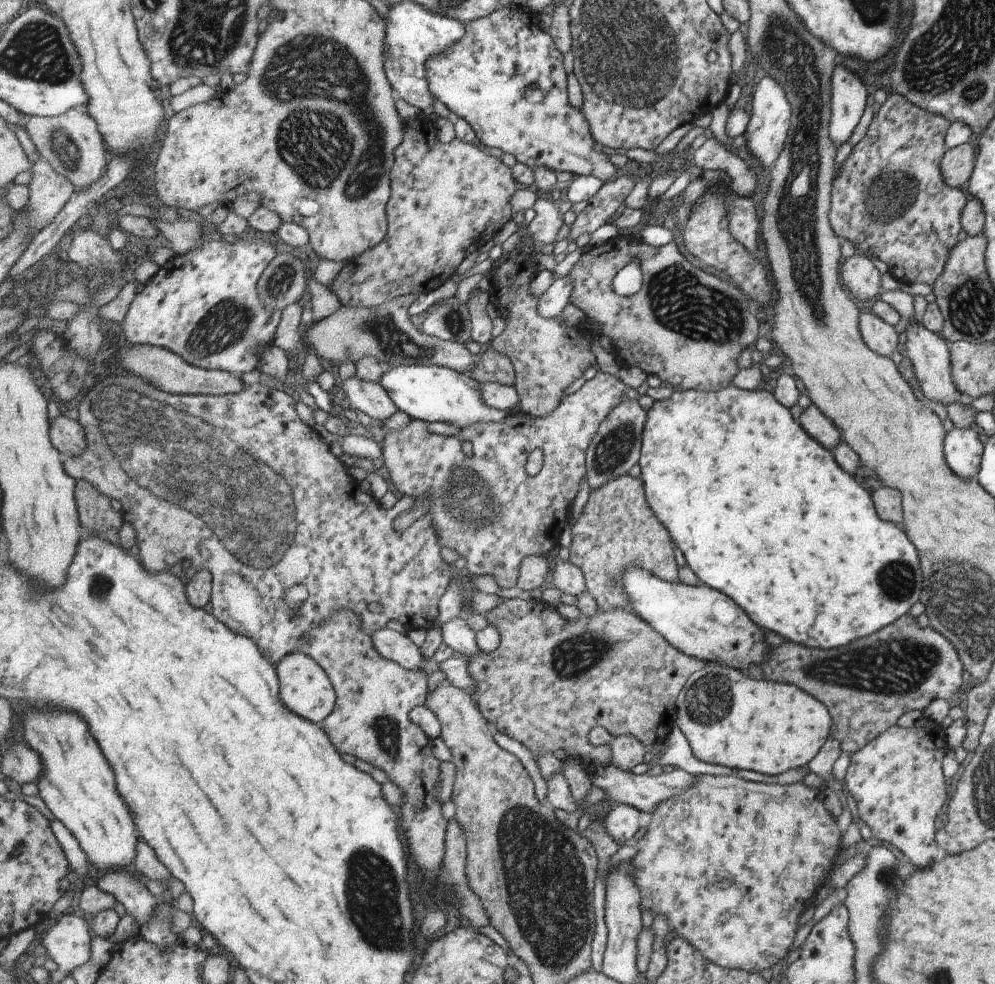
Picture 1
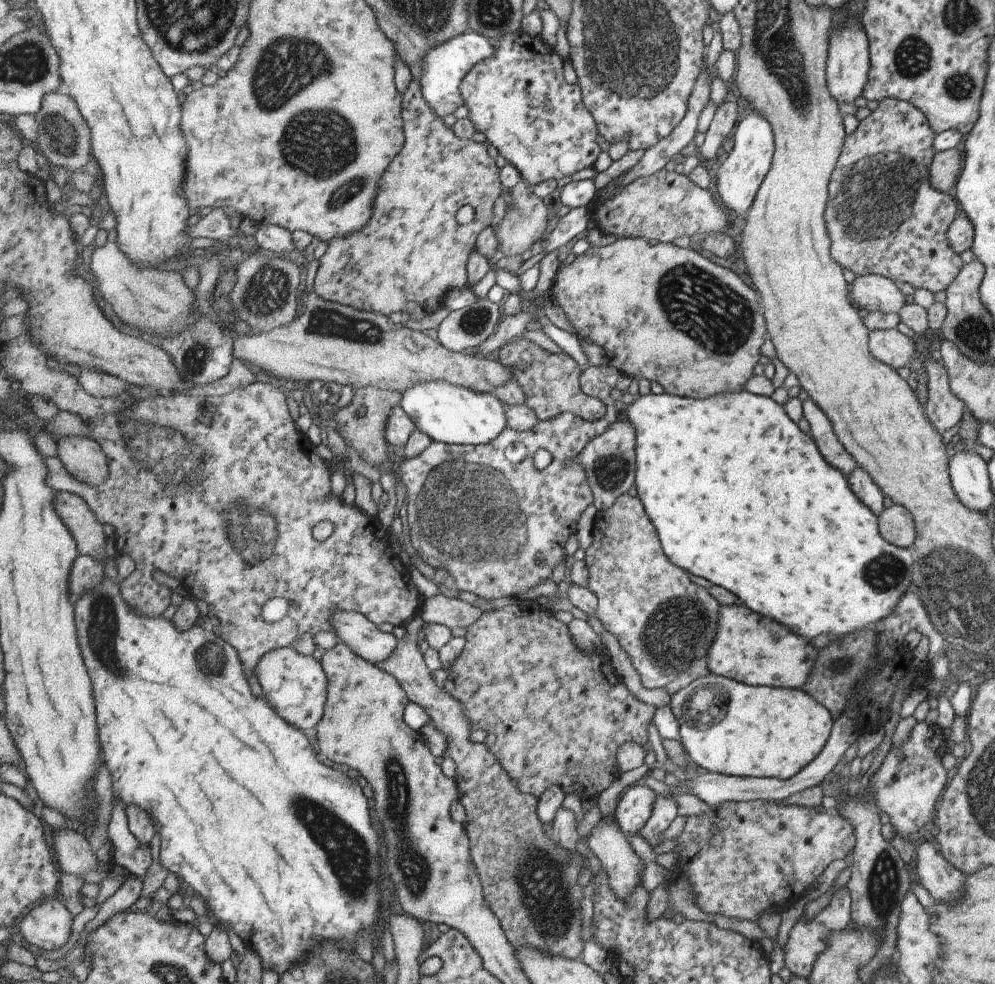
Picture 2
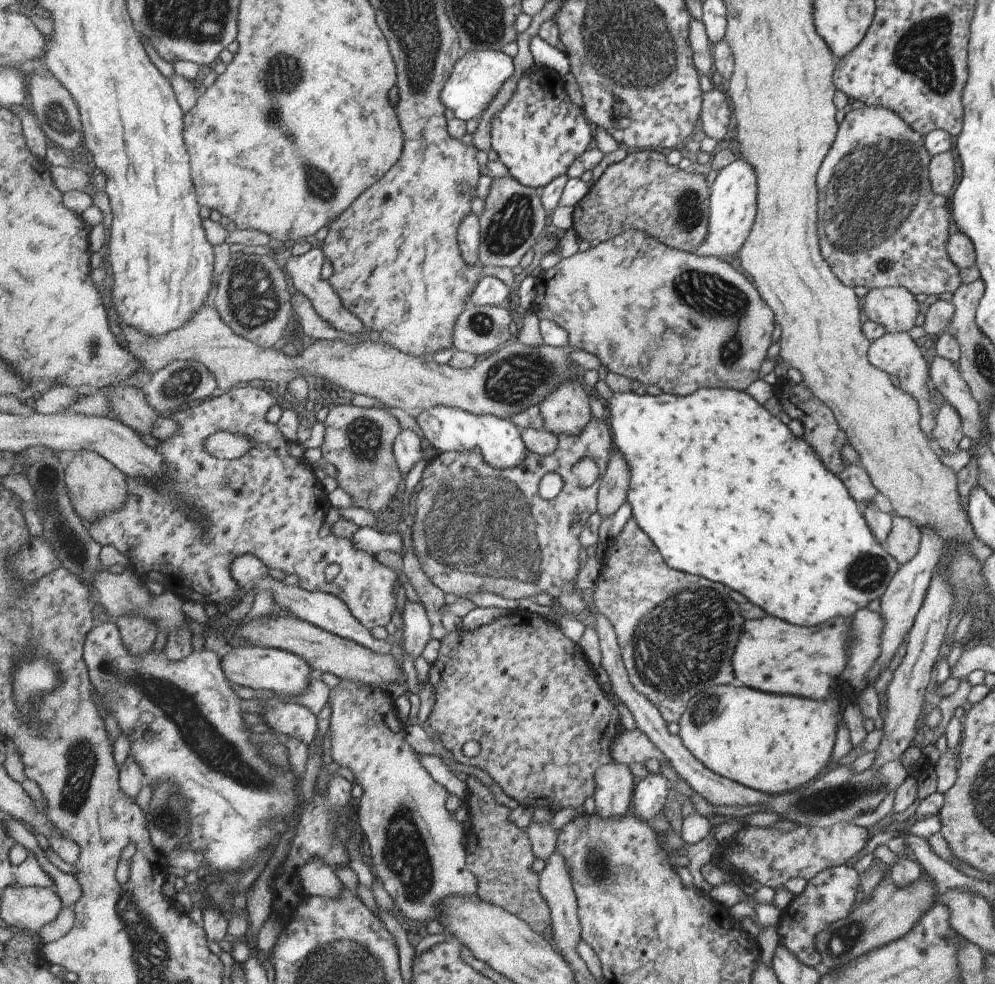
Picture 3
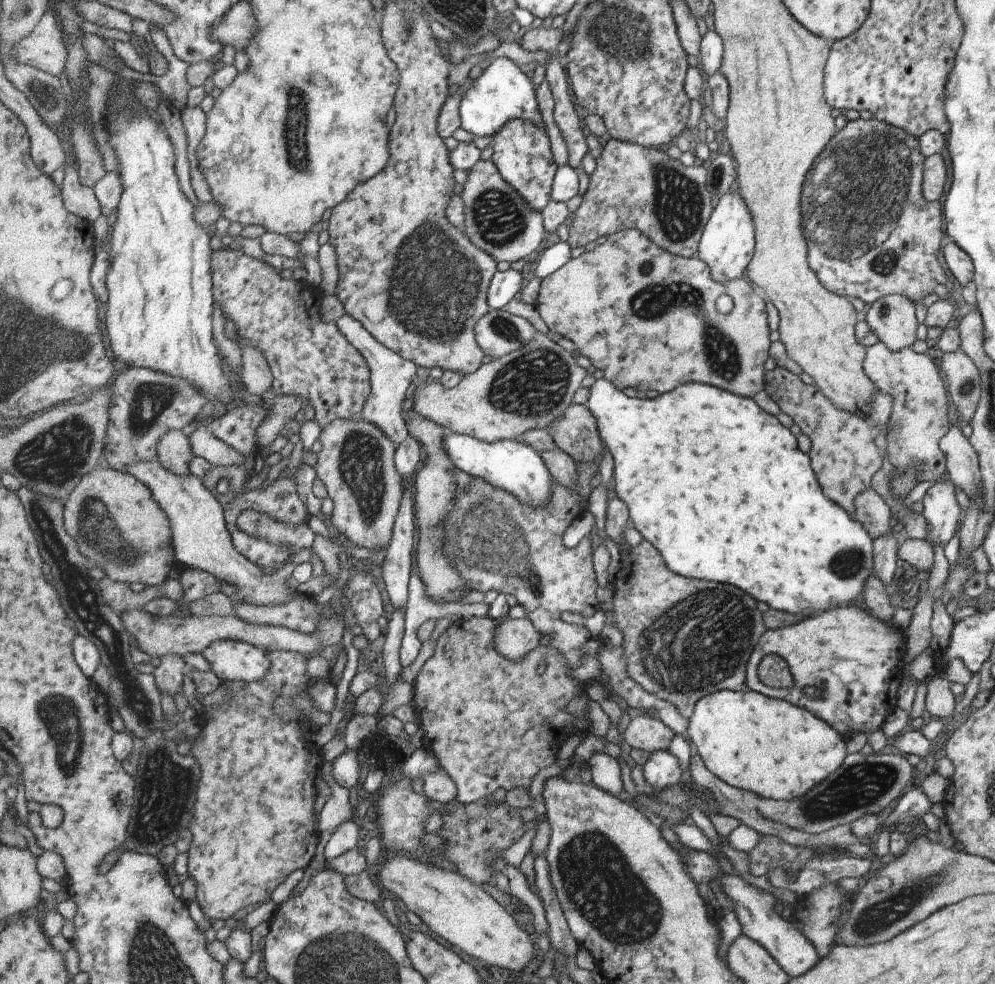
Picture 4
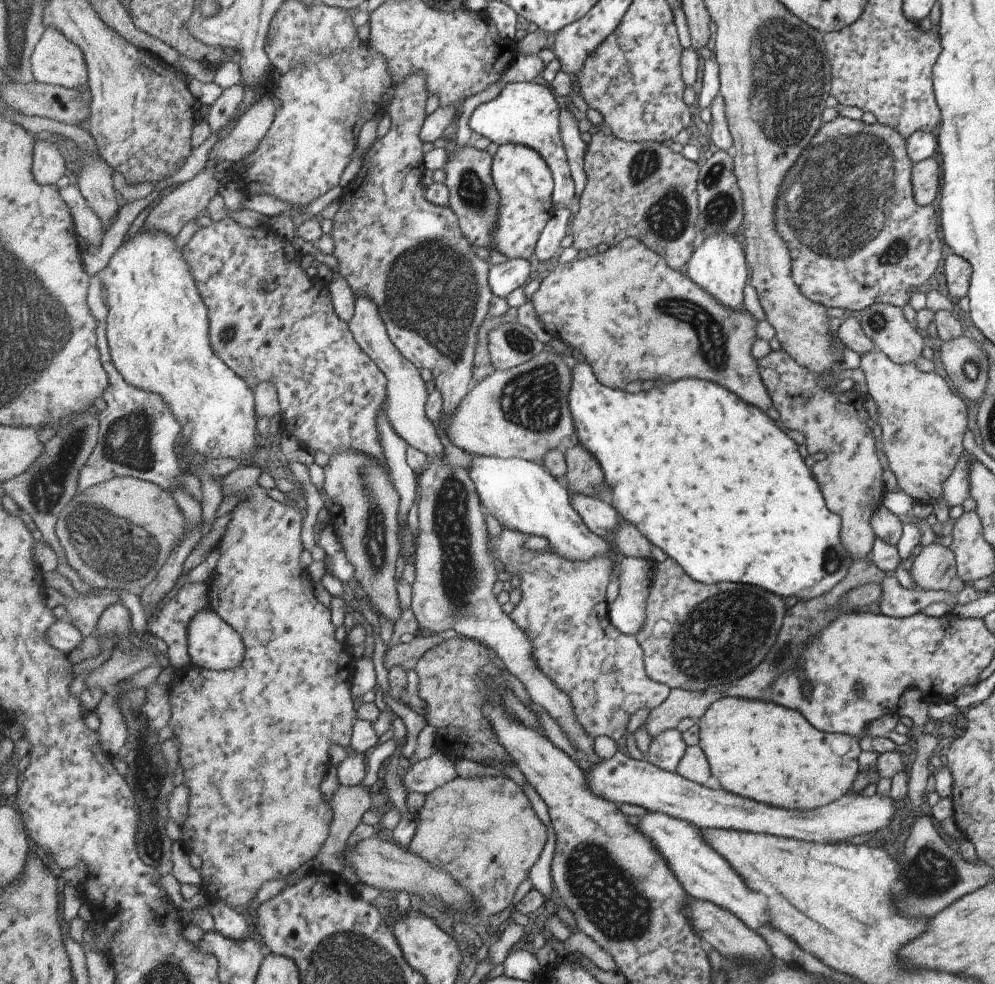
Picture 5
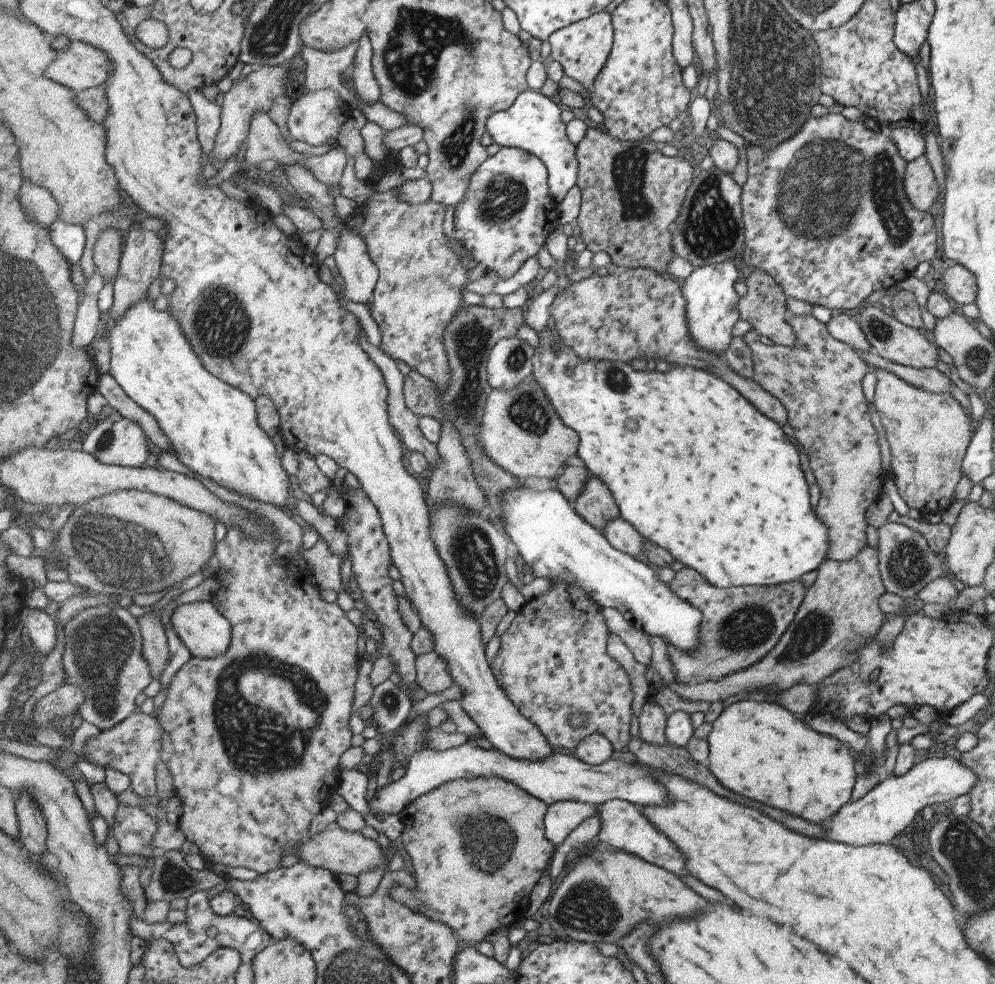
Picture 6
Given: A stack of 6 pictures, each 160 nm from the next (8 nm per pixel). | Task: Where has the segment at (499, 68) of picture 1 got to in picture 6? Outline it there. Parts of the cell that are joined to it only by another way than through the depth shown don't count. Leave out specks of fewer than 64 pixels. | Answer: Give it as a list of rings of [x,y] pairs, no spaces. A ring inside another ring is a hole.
[[[502,147],[473,176],[471,190],[456,207],[456,240],[480,268],[511,278],[532,257],[545,251],[545,242],[560,225],[560,206],[552,196],[549,170],[540,157],[516,147]]]

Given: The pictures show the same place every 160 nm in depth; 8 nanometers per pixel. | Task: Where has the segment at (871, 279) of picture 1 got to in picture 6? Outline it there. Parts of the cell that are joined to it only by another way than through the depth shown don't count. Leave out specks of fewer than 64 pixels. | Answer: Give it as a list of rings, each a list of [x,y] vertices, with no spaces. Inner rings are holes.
[[[864,304],[856,316],[857,326],[861,328],[861,333],[870,345],[870,349],[880,358],[889,360],[895,364],[910,368],[934,368],[937,364],[937,347],[923,334],[919,334],[916,329],[904,326],[894,317],[887,316],[878,304]]]

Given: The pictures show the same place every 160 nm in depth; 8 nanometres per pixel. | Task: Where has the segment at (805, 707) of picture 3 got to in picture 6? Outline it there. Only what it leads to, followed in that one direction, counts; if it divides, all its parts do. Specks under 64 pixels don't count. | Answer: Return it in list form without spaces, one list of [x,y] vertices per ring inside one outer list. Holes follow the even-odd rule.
[[[735,702],[721,710],[707,735],[707,768],[725,788],[809,822],[827,822],[850,799],[856,754],[832,736],[817,734],[787,710],[765,702]]]

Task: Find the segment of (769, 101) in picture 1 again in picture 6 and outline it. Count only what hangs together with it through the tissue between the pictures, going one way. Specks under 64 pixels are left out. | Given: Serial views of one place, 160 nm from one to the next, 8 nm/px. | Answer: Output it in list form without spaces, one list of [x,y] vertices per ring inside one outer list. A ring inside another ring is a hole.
[[[723,260],[719,264],[703,264],[687,278],[680,281],[681,296],[685,298],[685,322],[689,324],[689,336],[699,348],[722,356],[731,342],[731,329],[739,318],[738,295],[733,289],[738,277],[738,260]]]

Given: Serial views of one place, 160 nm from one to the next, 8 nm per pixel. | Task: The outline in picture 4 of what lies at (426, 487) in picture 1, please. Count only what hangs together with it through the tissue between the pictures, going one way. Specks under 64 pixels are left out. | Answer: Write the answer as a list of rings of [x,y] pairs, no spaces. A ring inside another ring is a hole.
[[[581,463],[581,466],[583,466],[584,476],[583,474],[580,474],[580,484],[575,491],[570,491],[568,488],[565,488],[562,484],[559,484],[554,480],[554,496],[548,509],[545,509],[544,507],[533,507],[532,505],[522,505],[516,497],[511,496],[507,491],[496,489],[486,480],[472,479],[466,496],[459,497],[450,516],[446,517],[445,521],[439,522],[439,526],[446,530],[446,536],[444,537],[444,541],[447,542],[446,553],[452,560],[452,563],[455,563],[460,568],[460,571],[464,574],[464,579],[466,580],[466,589],[473,589],[483,592],[496,590],[497,593],[513,594],[517,599],[517,602],[523,606],[526,612],[525,616],[529,617],[533,621],[533,624],[537,627],[537,630],[543,636],[550,637],[550,641],[546,645],[547,648],[552,647],[553,649],[560,651],[560,653],[564,656],[564,660],[575,670],[577,670],[577,668],[581,668],[581,664],[585,659],[582,656],[583,644],[585,644],[585,642],[587,642],[587,640],[589,640],[589,638],[592,636],[587,631],[585,626],[577,624],[577,622],[571,622],[571,620],[567,620],[565,616],[573,618],[573,614],[580,614],[585,618],[589,618],[590,616],[593,616],[593,612],[597,610],[597,608],[589,608],[589,606],[595,606],[595,604],[597,604],[597,598],[595,598],[597,582],[595,582],[595,574],[593,574],[593,566],[591,566],[591,548],[589,548],[589,537],[586,535],[581,538],[580,542],[573,549],[565,547],[565,530],[567,530],[567,526],[569,526],[569,524],[571,524],[571,522],[573,522],[573,520],[575,520],[575,518],[581,514],[581,511],[583,511],[582,502],[587,501],[587,494],[589,494],[589,476],[595,474],[595,472],[598,472],[598,463],[590,463],[589,465]]]

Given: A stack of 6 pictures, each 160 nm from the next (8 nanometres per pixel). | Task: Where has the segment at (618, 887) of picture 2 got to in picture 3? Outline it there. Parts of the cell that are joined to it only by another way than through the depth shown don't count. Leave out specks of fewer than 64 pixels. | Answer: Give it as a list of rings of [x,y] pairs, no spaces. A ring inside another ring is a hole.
[[[617,761],[606,763],[593,774],[594,812],[600,817],[614,817],[629,812],[633,781],[628,768]]]

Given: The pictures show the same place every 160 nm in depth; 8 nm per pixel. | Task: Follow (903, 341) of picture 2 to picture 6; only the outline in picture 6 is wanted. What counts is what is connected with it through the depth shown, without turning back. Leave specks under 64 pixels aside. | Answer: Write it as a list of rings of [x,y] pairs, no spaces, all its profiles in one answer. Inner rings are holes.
[[[875,367],[873,375],[876,382],[872,402],[885,430],[885,440],[891,452],[891,478],[897,493],[908,508],[918,510],[921,514],[942,513],[953,501],[955,486],[961,478],[961,460],[973,434],[970,431],[969,408],[963,409],[951,394],[915,388],[885,368]]]

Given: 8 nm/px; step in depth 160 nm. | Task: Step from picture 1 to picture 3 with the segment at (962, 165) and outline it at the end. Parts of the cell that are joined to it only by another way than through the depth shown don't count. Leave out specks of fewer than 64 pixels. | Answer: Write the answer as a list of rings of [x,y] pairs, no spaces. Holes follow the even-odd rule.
[[[951,152],[930,157],[928,160],[928,179],[930,191],[934,195],[951,196],[953,182],[955,182],[955,172],[953,172],[953,156]]]

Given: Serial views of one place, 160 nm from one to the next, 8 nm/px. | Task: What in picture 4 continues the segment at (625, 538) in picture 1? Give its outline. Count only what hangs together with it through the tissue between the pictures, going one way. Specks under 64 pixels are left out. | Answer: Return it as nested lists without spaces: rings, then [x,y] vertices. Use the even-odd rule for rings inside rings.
[[[643,538],[637,547],[629,547],[627,552],[619,551],[619,554],[612,597],[628,675],[645,691],[670,702],[688,720],[699,699],[717,691],[745,690],[749,655],[767,630],[757,600],[730,584],[688,579],[671,572],[657,549]]]

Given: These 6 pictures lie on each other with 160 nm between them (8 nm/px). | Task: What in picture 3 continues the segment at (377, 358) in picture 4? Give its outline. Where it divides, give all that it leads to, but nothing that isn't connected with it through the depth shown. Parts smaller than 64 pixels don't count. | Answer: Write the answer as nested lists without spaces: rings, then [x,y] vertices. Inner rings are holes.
[[[324,247],[312,248],[307,254],[303,256],[290,256],[285,264],[285,270],[287,271],[293,289],[302,293],[310,302],[314,310],[321,316],[321,318],[327,321],[336,330],[341,332],[350,332],[351,334],[359,334],[363,332],[362,320],[355,316],[350,310],[345,308],[342,303],[341,297],[338,292],[333,288],[333,285],[322,277],[323,262],[325,262],[326,254],[324,253]]]

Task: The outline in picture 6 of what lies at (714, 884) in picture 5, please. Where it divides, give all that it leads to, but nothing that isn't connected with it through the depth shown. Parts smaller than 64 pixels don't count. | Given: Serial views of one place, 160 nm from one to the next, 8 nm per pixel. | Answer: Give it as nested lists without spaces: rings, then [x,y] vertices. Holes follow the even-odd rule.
[[[607,800],[603,804],[597,806],[597,812],[595,812],[597,820],[599,820],[599,840],[609,844],[611,848],[617,848],[617,850],[625,850],[625,852],[631,852],[635,856],[641,856],[643,860],[655,864],[655,866],[661,866],[673,874],[685,874],[685,868],[683,868],[683,856],[679,854],[679,850],[667,840],[663,838],[643,816],[641,812],[629,804],[629,802],[623,802],[623,800]]]

